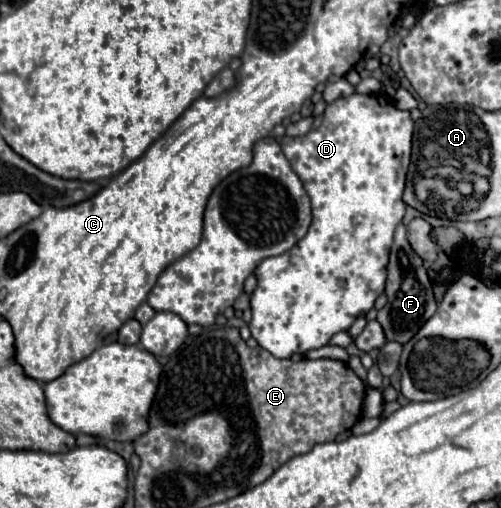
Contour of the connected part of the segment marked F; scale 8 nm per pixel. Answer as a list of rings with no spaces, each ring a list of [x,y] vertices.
[[[398,225],[394,233],[394,245],[392,245],[390,263],[388,263],[386,297],[388,297],[388,305],[384,305],[382,311],[378,311],[378,323],[384,329],[386,341],[396,341],[400,345],[408,343],[420,331],[420,327],[436,313],[436,307],[438,307],[432,293],[432,283],[422,265],[422,259],[414,253],[414,249],[406,241],[404,225]]]

